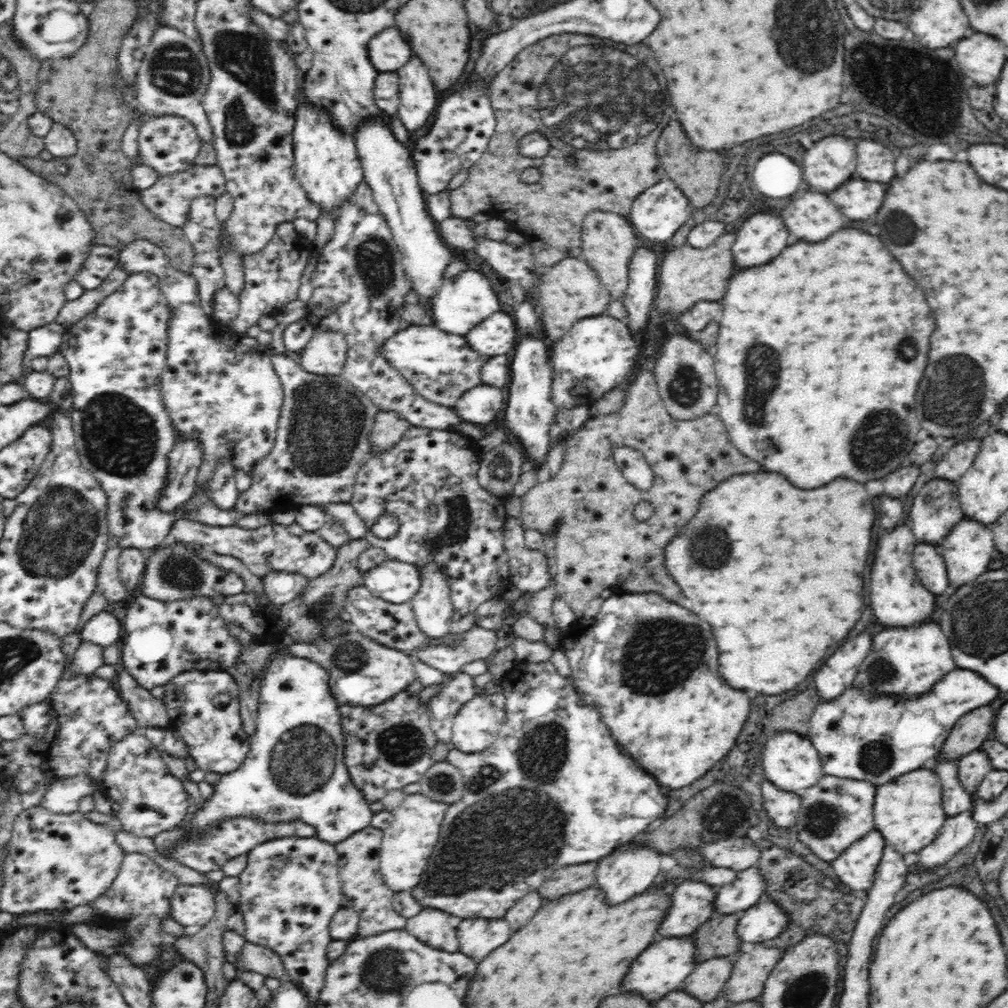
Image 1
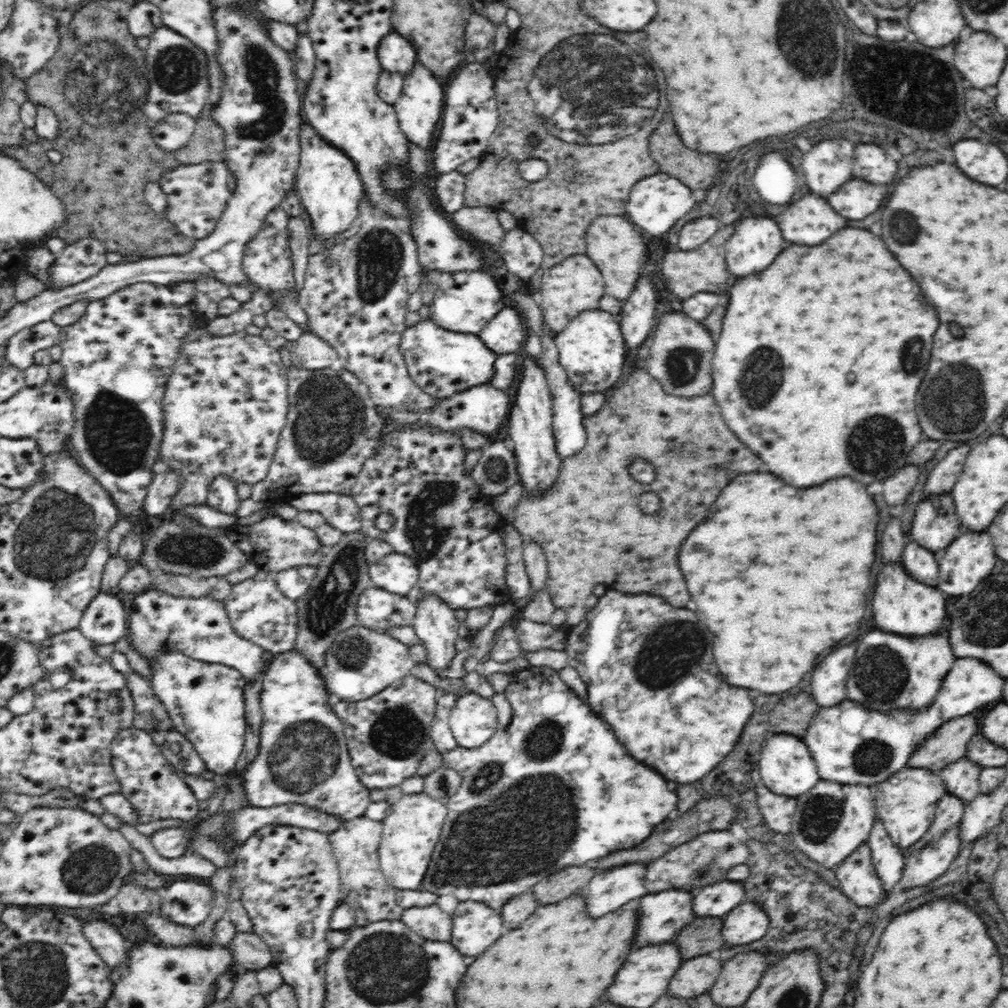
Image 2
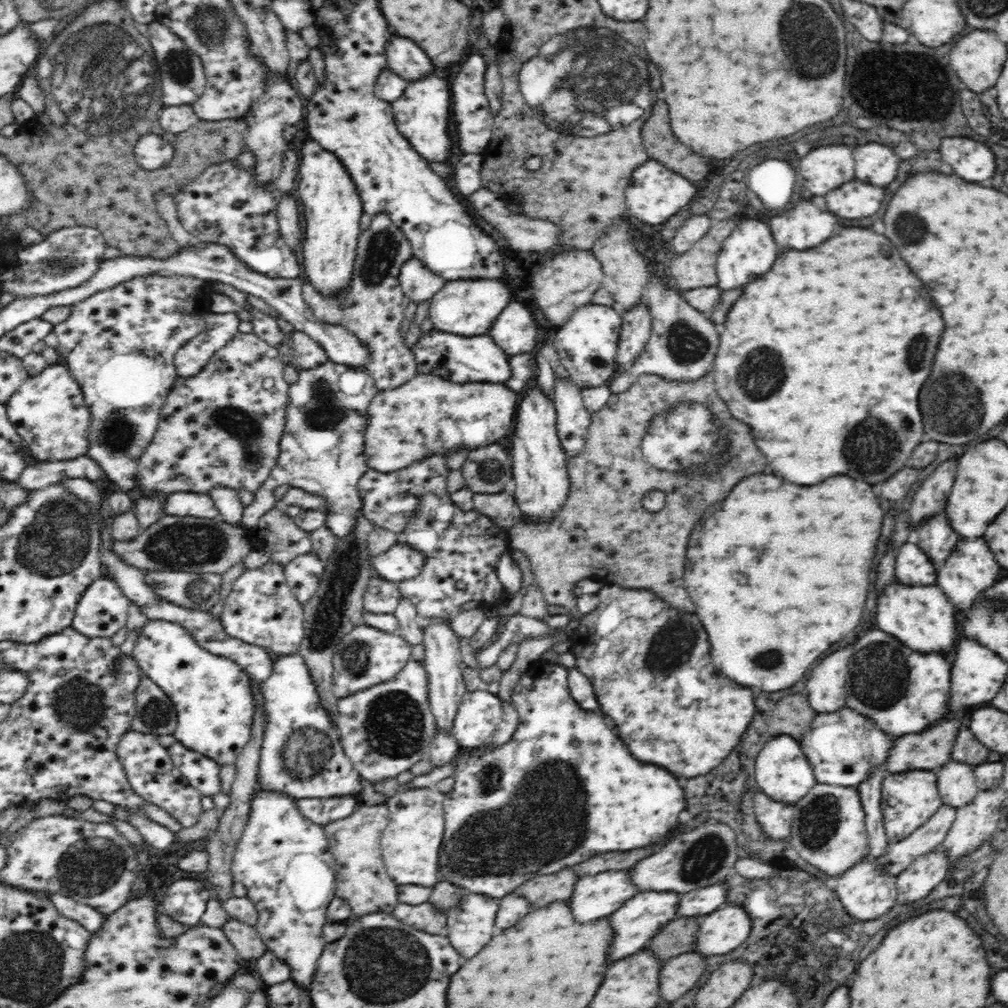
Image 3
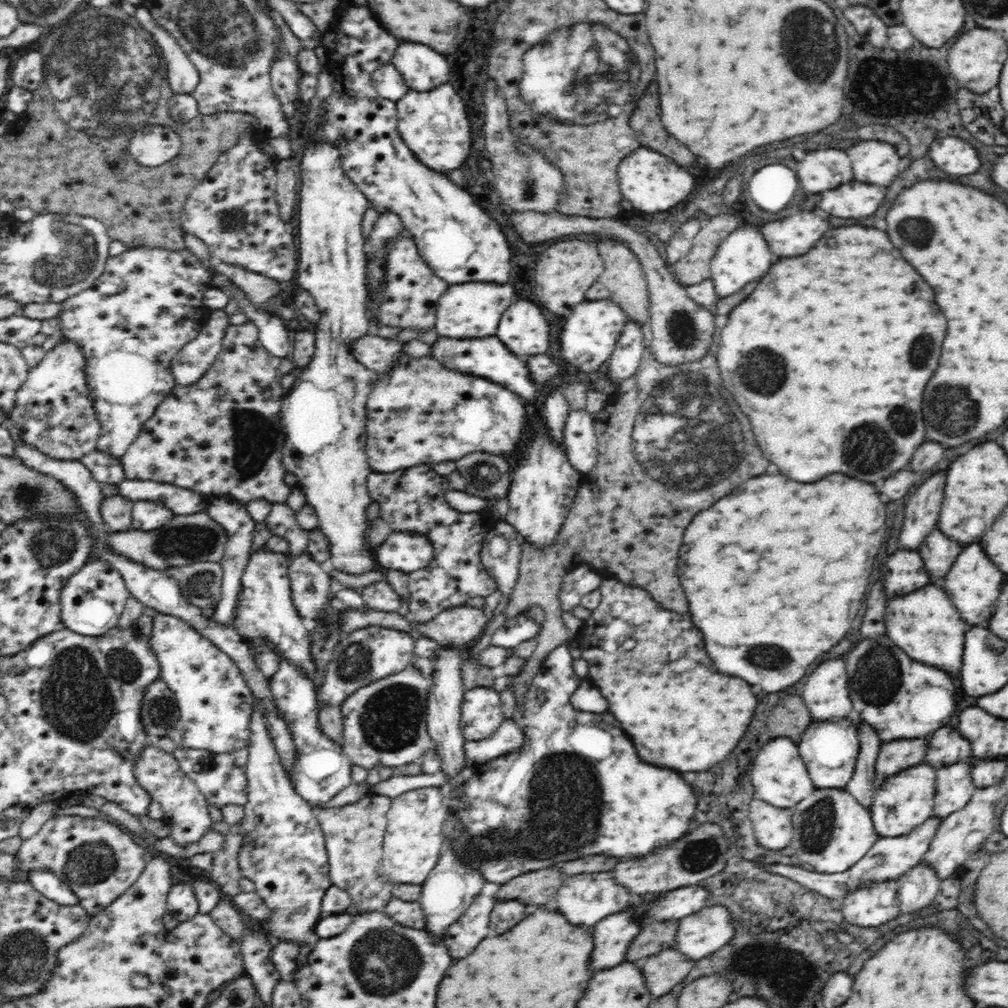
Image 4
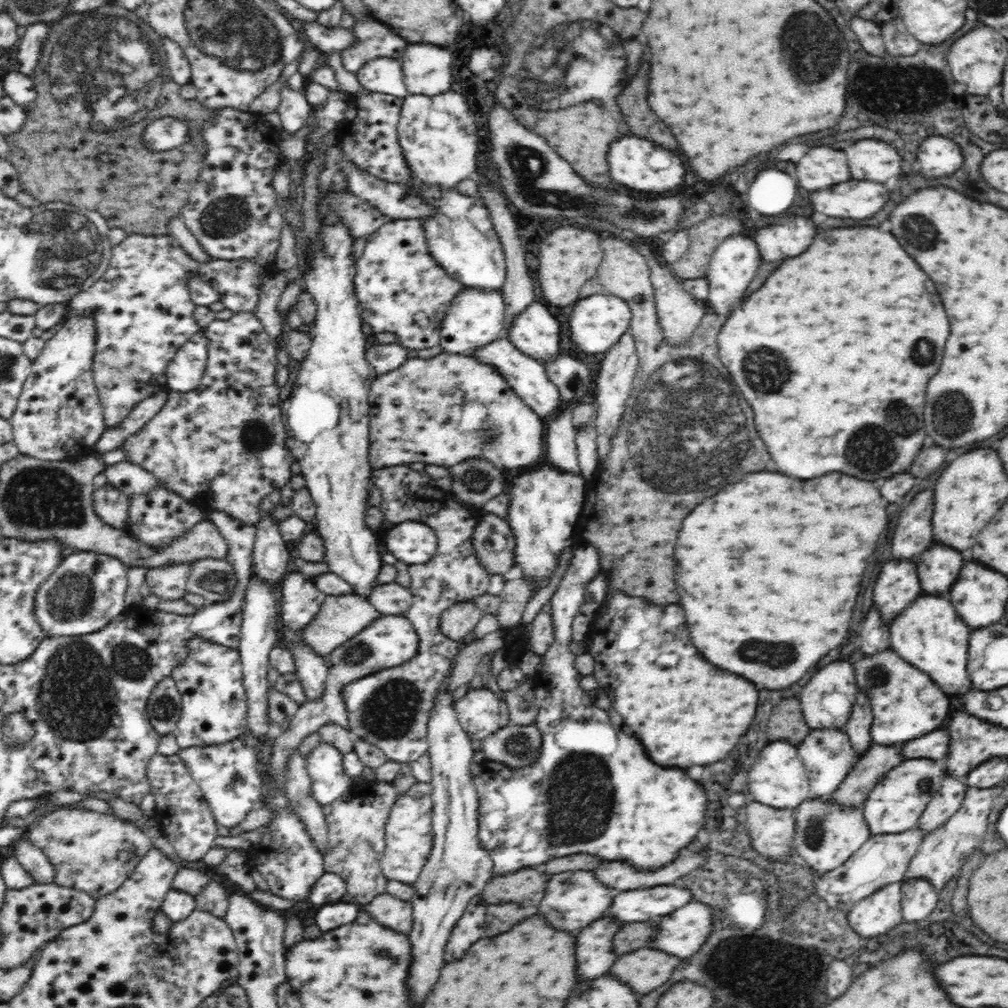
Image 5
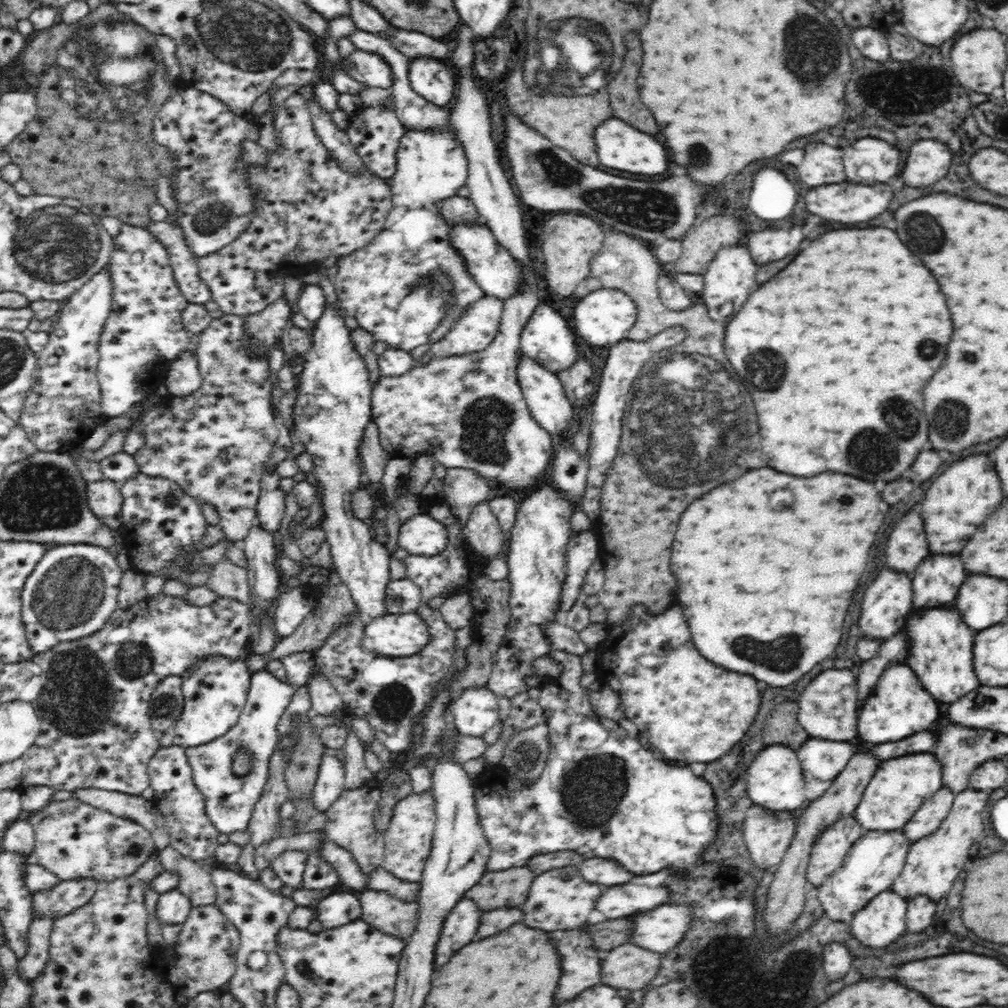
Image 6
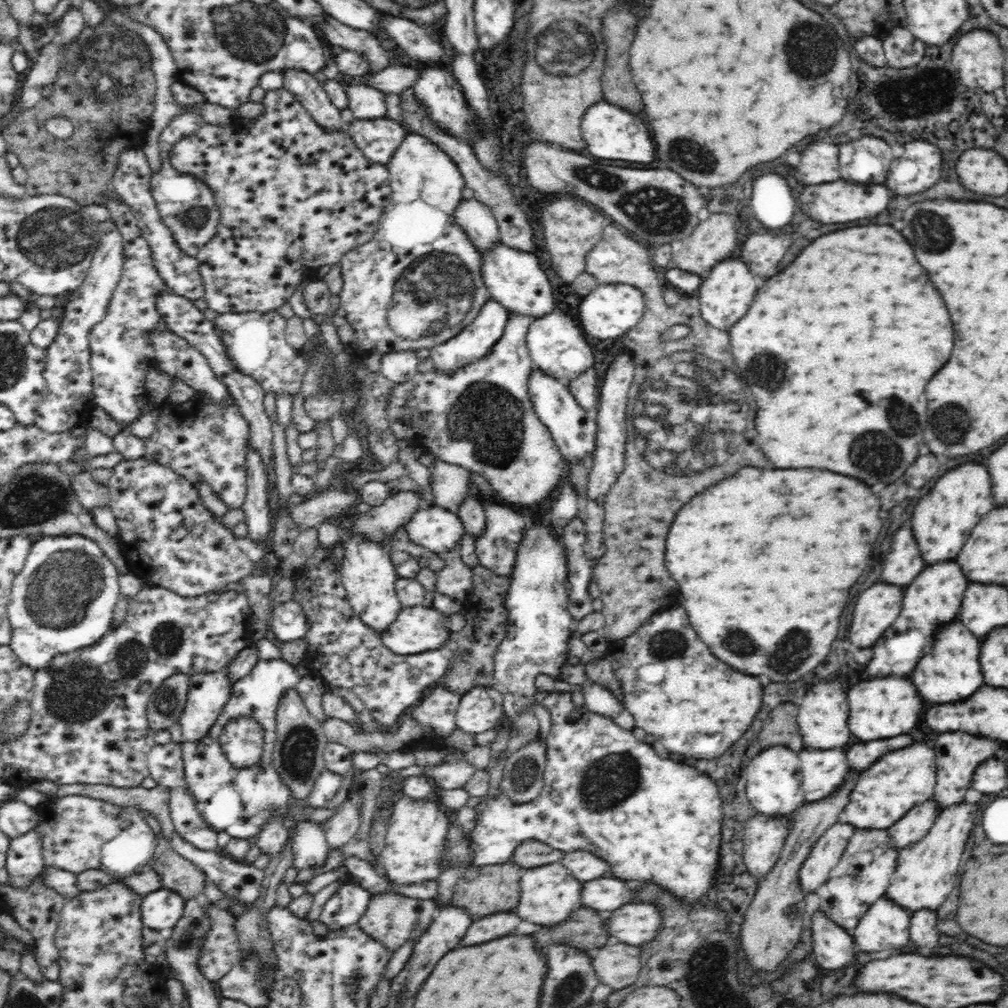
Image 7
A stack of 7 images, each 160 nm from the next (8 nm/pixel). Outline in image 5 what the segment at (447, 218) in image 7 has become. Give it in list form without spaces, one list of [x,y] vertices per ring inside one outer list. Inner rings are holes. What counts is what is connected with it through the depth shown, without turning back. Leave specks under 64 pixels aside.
[[[452,88],[436,96],[408,94],[401,106],[397,135],[414,185],[454,189],[460,180],[476,173],[478,136],[474,116],[466,100]],[[421,219],[389,220],[367,239],[364,254],[357,260],[357,274],[354,278],[354,295],[358,298],[363,322],[370,324],[374,333],[396,333],[398,343],[409,350],[417,351],[438,345],[441,320],[445,318],[454,298],[466,286],[448,276],[446,270],[438,265],[438,261],[434,261],[434,256],[430,255],[430,246],[426,243]]]

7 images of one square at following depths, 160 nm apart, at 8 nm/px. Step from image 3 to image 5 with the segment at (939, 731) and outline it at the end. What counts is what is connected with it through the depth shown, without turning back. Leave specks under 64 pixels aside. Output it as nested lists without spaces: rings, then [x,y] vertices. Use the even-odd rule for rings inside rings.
[[[870,746],[866,756],[862,756],[850,768],[851,772],[828,799],[843,807],[858,807],[868,798],[878,780],[882,780],[882,776],[886,776],[886,772],[890,772],[890,768],[898,766],[902,760],[902,750],[896,746]]]

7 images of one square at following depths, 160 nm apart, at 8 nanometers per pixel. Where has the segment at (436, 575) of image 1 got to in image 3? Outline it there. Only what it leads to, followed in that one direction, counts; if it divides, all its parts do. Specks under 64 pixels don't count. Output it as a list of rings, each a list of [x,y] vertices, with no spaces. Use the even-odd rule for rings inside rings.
[[[432,619],[433,621],[429,625],[423,625],[422,642],[425,650],[423,665],[427,672],[428,704],[437,731],[448,731],[450,735],[452,728],[454,728],[454,720],[459,704],[466,692],[466,685],[464,685],[461,671],[465,665],[462,661],[462,652],[458,643],[461,638],[456,635],[452,627],[446,625],[446,619]]]

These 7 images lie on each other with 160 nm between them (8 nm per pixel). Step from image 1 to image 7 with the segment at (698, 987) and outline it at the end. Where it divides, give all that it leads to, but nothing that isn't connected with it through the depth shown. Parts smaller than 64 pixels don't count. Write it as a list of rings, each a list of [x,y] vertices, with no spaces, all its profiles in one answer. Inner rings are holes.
[[[626,943],[598,948],[591,953],[591,961],[599,982],[611,986],[614,991],[631,989],[642,968],[640,947]]]

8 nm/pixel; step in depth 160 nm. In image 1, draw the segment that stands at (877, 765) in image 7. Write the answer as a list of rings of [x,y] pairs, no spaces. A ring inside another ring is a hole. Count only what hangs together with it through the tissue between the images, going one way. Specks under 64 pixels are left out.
[[[928,765],[906,776],[900,776],[890,784],[878,786],[876,804],[873,806],[875,830],[886,838],[886,843],[890,842],[902,855],[920,852],[936,838],[946,820],[946,814],[942,810],[942,792],[939,776]]]

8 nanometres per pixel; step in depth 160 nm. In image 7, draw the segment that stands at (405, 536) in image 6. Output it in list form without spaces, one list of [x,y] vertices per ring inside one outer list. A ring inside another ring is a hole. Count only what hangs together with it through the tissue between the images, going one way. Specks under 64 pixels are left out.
[[[436,505],[418,509],[405,526],[408,538],[440,555],[461,542],[465,532],[458,514]]]

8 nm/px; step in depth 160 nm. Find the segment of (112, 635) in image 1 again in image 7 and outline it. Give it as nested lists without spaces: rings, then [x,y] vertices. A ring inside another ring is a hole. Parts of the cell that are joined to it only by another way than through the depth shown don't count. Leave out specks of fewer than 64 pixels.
[[[40,535],[33,539],[24,566],[13,580],[6,610],[12,631],[9,646],[22,664],[34,670],[44,669],[54,656],[74,652],[100,640],[113,624],[114,606],[121,595],[119,575],[117,566],[90,537]]]

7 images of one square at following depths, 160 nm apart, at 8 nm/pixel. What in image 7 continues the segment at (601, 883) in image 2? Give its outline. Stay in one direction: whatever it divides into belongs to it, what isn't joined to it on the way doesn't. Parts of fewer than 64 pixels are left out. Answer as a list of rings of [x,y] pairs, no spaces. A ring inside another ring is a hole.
[[[561,862],[525,869],[520,878],[516,914],[532,924],[556,926],[583,906],[580,901],[580,892],[582,892],[582,883],[578,882],[578,879],[574,878],[574,875],[570,874]]]

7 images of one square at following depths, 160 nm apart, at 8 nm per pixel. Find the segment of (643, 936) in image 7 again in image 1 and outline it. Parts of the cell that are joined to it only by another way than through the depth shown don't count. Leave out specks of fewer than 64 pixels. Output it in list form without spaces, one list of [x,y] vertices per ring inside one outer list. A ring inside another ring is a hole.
[[[763,898],[739,914],[736,933],[744,942],[769,944],[786,930],[786,913],[776,901]]]

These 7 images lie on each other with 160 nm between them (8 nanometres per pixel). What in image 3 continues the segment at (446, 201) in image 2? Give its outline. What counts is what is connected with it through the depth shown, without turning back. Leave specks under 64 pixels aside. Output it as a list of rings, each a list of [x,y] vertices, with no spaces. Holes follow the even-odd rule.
[[[481,154],[461,155],[456,165],[453,166],[454,172],[450,174],[449,183],[452,189],[459,194],[462,199],[468,197],[481,186],[481,176],[479,175],[483,163]]]

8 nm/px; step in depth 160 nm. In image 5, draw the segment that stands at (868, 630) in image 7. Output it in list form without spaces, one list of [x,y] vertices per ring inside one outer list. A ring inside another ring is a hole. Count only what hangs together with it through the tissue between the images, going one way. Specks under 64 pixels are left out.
[[[892,560],[882,566],[882,572],[874,586],[874,602],[882,612],[882,618],[890,622],[910,602],[920,596],[920,580],[914,562]]]

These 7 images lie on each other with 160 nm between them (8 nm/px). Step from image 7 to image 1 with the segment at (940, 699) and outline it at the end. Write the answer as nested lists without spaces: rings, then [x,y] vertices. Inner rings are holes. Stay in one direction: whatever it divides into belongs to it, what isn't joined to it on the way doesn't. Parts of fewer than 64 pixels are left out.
[[[908,522],[898,524],[892,532],[884,532],[878,538],[874,564],[870,572],[870,604],[878,622],[888,626],[912,626],[926,622],[934,612],[936,596],[930,594],[922,584],[912,584],[916,580],[916,572],[912,566],[912,552],[918,546],[918,538],[910,532]]]

